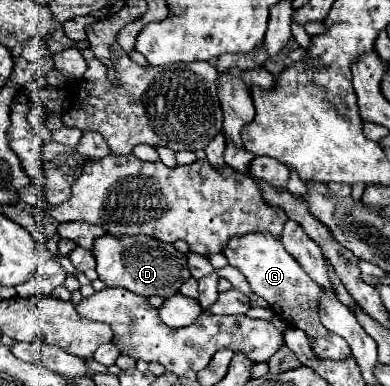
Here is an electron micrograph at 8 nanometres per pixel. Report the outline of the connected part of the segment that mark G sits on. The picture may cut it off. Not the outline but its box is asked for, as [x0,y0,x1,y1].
[222,233,350,359]

